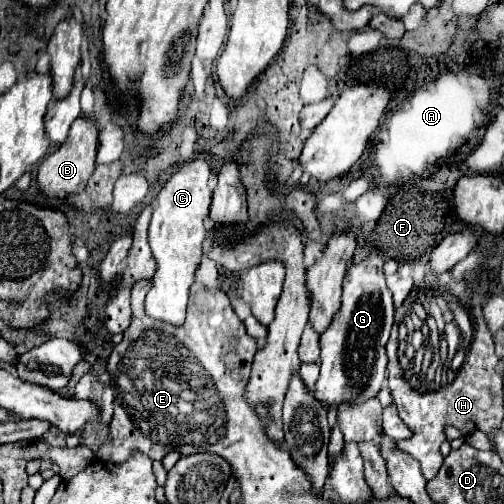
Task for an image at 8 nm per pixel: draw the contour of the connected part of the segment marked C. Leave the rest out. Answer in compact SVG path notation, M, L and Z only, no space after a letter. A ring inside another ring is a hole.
M202 154L182 162L162 186L148 228L148 242L158 262L158 270L152 278L154 286L146 296L146 314L174 326L184 324L190 286L194 282L194 272L202 258L202 242L206 238L204 220L208 216L212 200L212 190L208 186L210 172L212 168Z

